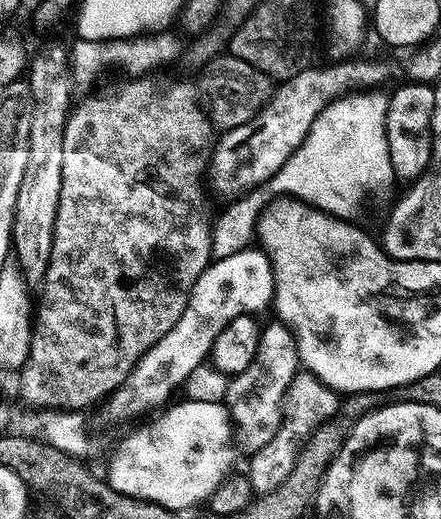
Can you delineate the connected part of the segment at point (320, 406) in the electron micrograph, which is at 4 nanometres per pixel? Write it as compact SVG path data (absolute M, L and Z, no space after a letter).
M307 370L297 372L284 396L282 419L275 429L277 432L253 454L252 461L249 462L248 469L246 469L246 475L252 481L253 489L260 494L274 490L284 480L284 477L290 474L296 461L296 455L299 454L304 441L321 424L326 424L333 419L341 408L342 400L337 389L329 388Z

